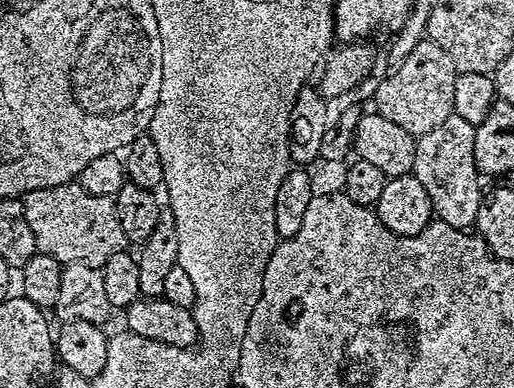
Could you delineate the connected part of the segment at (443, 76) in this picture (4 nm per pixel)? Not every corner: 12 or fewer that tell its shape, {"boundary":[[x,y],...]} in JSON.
{"boundary":[[420,39],[377,87],[376,114],[419,136],[453,112],[458,72]]}

